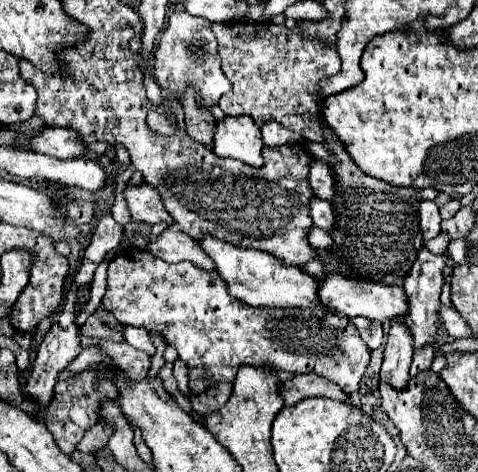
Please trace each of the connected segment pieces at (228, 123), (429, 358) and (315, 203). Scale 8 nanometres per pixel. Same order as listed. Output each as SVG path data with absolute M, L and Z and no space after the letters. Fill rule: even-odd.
M226 117L216 125L214 153L218 157L230 157L244 161L252 167L262 167L262 135L258 125L250 117Z
M432 345L416 351L412 367L410 367L410 377L416 377L420 371L428 371L430 365L432 365L432 361L434 361L434 347Z
M314 197L310 201L310 217L316 227L330 229L334 225L334 207L330 205L330 201L322 201Z

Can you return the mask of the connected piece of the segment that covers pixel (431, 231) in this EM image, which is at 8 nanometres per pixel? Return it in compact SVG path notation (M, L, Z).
M422 201L418 203L418 213L420 213L420 229L424 235L424 241L436 237L440 233L440 213L434 201Z

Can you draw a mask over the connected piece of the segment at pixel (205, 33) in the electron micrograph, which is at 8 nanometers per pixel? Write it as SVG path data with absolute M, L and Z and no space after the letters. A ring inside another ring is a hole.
M174 13L168 19L166 29L160 35L160 45L154 51L152 75L172 99L182 99L186 89L194 87L200 97L200 105L208 109L214 107L220 101L220 97L232 89L230 81L220 69L220 57L216 51L216 41L210 31L210 23L188 13Z

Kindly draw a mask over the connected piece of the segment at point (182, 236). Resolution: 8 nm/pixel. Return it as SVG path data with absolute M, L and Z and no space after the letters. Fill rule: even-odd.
M166 229L158 241L148 245L148 251L154 253L156 257L164 259L166 263L180 263L180 261L190 261L192 265L206 269L206 271L216 271L214 263L206 253L202 253L200 245L190 239L186 233L180 229Z

